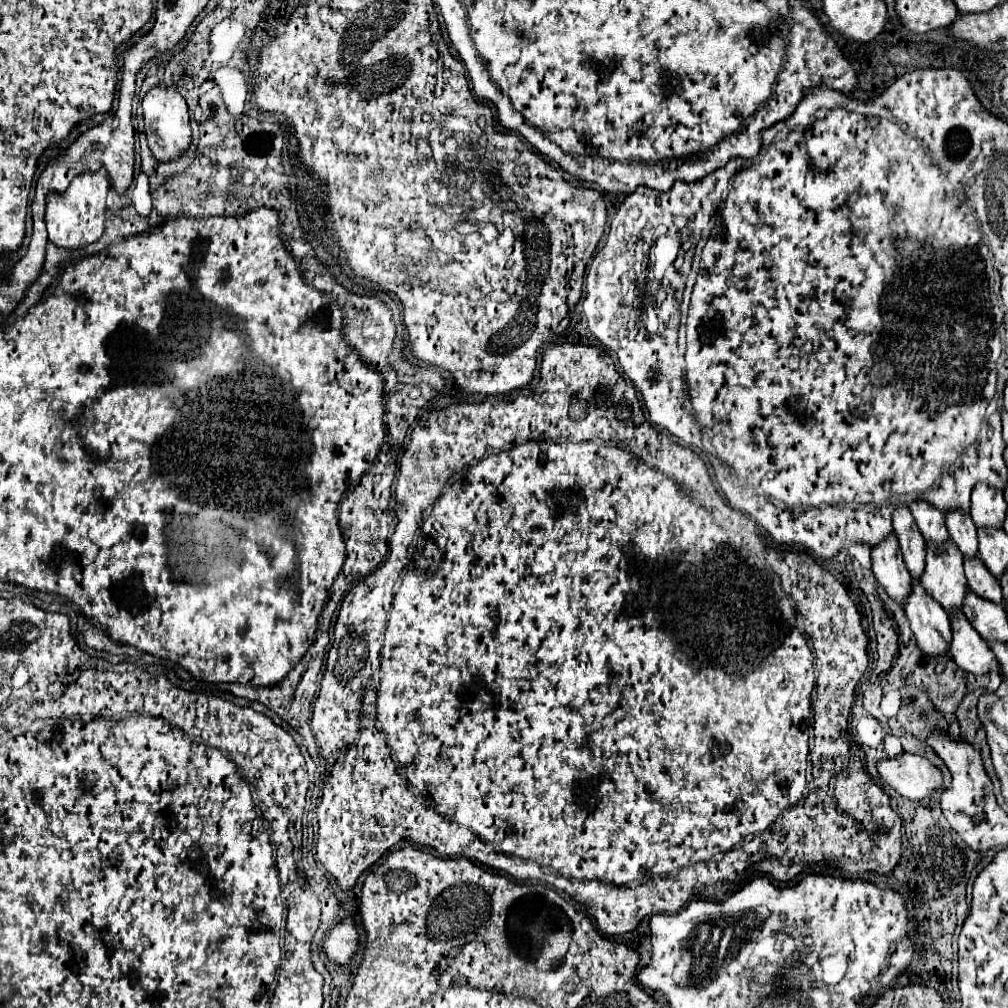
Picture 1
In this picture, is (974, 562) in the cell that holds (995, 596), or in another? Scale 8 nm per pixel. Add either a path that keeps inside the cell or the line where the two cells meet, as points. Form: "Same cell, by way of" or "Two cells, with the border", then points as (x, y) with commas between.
Same cell, by way of (986, 580)

